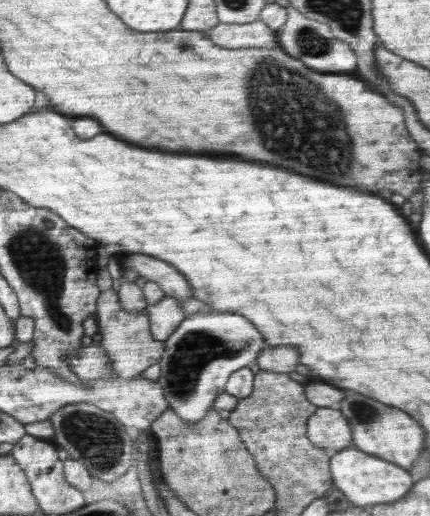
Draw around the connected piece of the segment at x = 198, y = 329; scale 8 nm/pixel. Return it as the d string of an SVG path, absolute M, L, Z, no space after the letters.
M204 311L187 316L165 341L165 354L158 363L161 377L156 384L167 399L167 409L175 411L186 424L197 423L207 411L213 410L215 398L225 392L229 377L235 371L253 365L257 356L267 347L269 345L266 345L255 325L239 314Z

